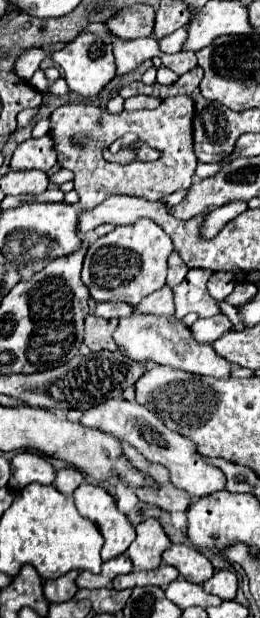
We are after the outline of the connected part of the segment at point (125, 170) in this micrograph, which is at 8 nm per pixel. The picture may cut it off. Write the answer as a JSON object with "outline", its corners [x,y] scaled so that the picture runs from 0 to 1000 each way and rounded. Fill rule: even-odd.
{"outline":[[[650,155],[596,178],[535,178],[535,181],[465,181],[412,184],[388,172],[358,168],[250,168],[227,172],[196,184],[188,217],[212,230],[219,265],[288,282],[288,311],[304,314],[312,340],[342,340],[381,333],[435,314],[488,317],[550,317],[565,324],[612,324],[681,307],[719,307],[735,301],[735,288],[758,269],[758,256],[742,246],[742,165],[719,155]],[[481,214],[527,217],[581,239],[619,246],[612,259],[512,261],[488,269],[419,265],[396,259],[396,243],[435,233],[435,227],[465,223]]]}

